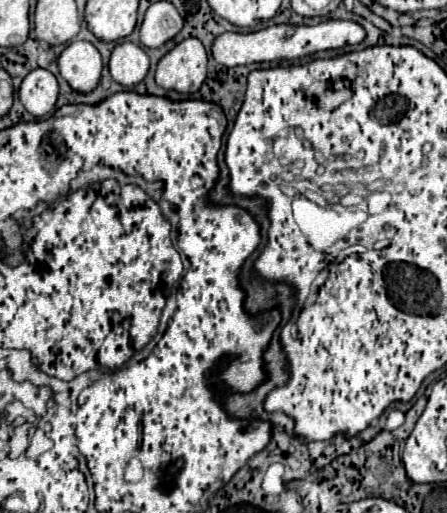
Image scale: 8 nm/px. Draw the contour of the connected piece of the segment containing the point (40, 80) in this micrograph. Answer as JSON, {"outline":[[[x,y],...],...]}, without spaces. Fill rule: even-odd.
{"outline":[[[34,69],[26,75],[20,85],[20,103],[34,117],[44,117],[52,113],[58,101],[58,81],[46,69]]]}

